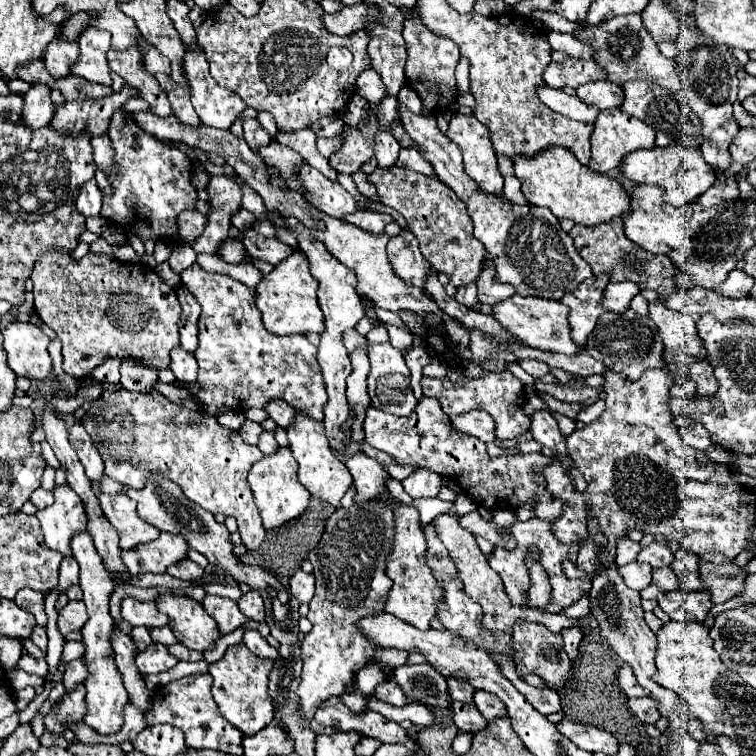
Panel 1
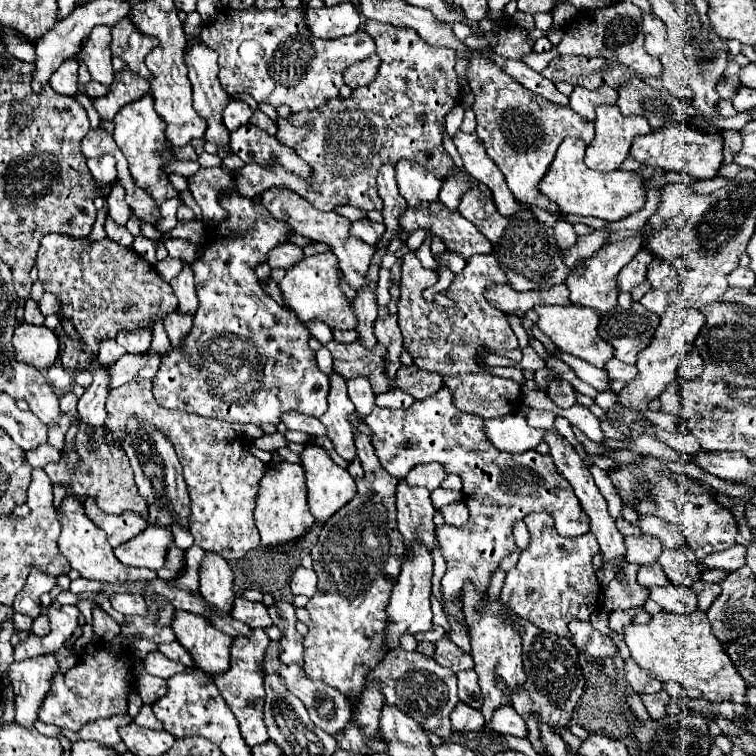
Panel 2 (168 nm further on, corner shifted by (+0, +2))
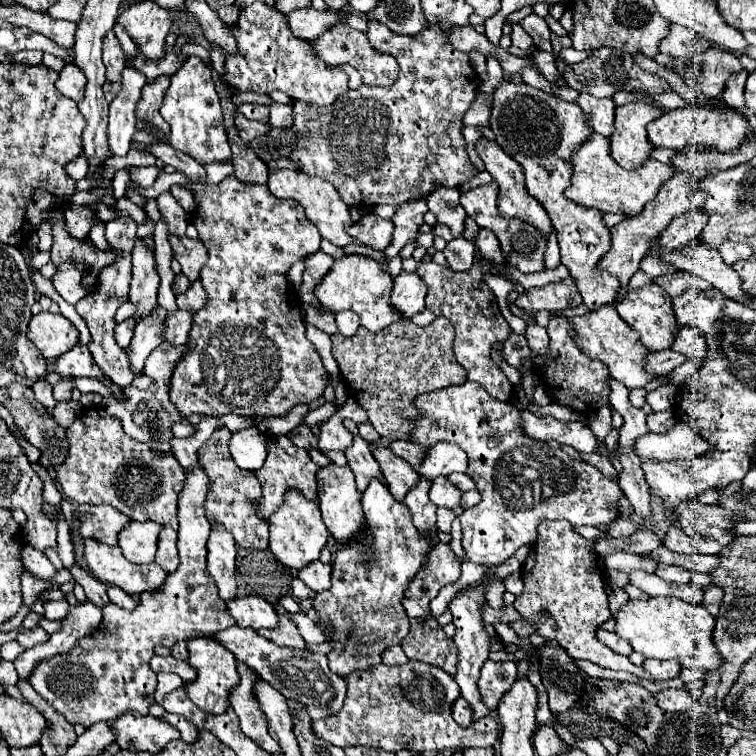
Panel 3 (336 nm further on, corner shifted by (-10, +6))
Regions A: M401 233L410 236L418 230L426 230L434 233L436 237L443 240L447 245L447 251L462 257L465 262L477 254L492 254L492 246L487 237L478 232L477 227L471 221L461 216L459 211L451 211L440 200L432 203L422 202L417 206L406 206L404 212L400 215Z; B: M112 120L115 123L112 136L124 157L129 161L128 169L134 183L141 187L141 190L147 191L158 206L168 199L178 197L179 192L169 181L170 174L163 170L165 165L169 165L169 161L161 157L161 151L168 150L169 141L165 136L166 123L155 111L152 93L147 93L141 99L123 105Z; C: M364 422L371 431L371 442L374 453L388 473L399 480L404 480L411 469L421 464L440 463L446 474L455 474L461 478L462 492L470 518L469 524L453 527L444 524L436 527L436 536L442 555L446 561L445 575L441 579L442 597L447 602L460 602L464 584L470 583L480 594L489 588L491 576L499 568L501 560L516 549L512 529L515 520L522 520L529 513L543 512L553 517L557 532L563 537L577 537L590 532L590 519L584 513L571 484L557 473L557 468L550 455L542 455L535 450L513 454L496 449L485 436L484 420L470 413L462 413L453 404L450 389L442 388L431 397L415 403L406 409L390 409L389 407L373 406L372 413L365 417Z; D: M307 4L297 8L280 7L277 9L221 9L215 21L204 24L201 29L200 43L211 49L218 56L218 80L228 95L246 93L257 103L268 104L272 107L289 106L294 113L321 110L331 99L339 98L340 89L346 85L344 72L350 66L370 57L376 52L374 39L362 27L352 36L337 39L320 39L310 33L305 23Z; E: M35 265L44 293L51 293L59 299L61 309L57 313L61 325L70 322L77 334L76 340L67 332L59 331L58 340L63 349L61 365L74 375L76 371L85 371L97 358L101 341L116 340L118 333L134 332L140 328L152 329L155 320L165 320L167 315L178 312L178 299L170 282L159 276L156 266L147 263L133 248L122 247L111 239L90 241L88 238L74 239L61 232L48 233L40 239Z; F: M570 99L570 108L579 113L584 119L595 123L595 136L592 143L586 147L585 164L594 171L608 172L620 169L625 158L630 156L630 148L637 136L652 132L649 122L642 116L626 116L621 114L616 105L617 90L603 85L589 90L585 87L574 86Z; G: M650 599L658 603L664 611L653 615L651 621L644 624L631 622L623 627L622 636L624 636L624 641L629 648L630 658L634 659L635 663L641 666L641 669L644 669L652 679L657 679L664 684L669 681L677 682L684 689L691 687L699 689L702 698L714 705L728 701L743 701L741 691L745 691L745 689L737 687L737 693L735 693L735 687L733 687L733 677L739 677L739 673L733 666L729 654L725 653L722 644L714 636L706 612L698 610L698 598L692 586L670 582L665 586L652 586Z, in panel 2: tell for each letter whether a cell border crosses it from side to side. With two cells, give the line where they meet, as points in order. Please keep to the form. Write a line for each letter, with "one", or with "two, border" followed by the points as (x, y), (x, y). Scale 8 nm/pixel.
A: one
B: one
C: one
D: one
E: one
F: two, border (615, 104), (601, 104), (595, 110), (594, 122)
G: two, border (664, 610), (680, 614), (697, 610)

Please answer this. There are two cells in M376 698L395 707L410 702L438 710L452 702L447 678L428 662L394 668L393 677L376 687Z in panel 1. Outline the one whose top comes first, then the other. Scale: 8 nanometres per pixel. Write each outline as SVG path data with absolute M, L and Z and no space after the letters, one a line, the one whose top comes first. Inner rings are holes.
M428 662L394 668L393 678L410 703L445 710L452 702L447 678Z
M393 677L389 678L388 682L381 683L376 687L376 698L395 707L403 707L408 704L404 691L397 686Z

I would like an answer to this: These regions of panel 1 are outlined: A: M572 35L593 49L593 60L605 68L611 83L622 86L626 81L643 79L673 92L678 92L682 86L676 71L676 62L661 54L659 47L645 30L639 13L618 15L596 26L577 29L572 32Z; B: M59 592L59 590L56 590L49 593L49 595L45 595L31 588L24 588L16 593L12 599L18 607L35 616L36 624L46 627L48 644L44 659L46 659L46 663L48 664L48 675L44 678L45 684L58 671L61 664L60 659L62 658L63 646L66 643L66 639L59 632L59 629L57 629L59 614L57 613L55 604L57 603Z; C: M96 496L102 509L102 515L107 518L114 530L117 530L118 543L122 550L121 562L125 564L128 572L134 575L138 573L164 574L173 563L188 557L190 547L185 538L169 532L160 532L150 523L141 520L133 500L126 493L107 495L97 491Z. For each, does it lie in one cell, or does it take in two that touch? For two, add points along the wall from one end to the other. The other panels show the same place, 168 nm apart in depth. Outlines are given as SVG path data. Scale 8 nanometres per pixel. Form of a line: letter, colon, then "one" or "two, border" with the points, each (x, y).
A: one
B: two, border (46, 595), (44, 597), (44, 612), (47, 617), (45, 626)
C: two, border (160, 532), (149, 542), (136, 544), (131, 548), (122, 550)

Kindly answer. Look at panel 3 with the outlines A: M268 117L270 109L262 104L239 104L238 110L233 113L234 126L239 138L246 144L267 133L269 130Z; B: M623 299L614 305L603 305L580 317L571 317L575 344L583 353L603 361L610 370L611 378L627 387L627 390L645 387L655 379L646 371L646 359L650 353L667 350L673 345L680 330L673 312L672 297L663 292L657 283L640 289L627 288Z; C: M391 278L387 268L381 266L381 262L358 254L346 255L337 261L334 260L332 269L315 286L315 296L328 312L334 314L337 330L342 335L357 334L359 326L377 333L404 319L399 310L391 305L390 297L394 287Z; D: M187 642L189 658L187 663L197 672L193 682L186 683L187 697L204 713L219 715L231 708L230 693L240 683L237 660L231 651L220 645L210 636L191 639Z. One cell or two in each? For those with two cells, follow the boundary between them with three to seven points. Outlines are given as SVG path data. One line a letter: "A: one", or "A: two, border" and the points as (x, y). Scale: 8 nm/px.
A: two, border (238, 109), (248, 118), (267, 124)
B: two, border (616, 306), (616, 312), (639, 336), (639, 341), (651, 352)
C: two, border (334, 314), (337, 311), (350, 309), (359, 318), (360, 325)
D: one

